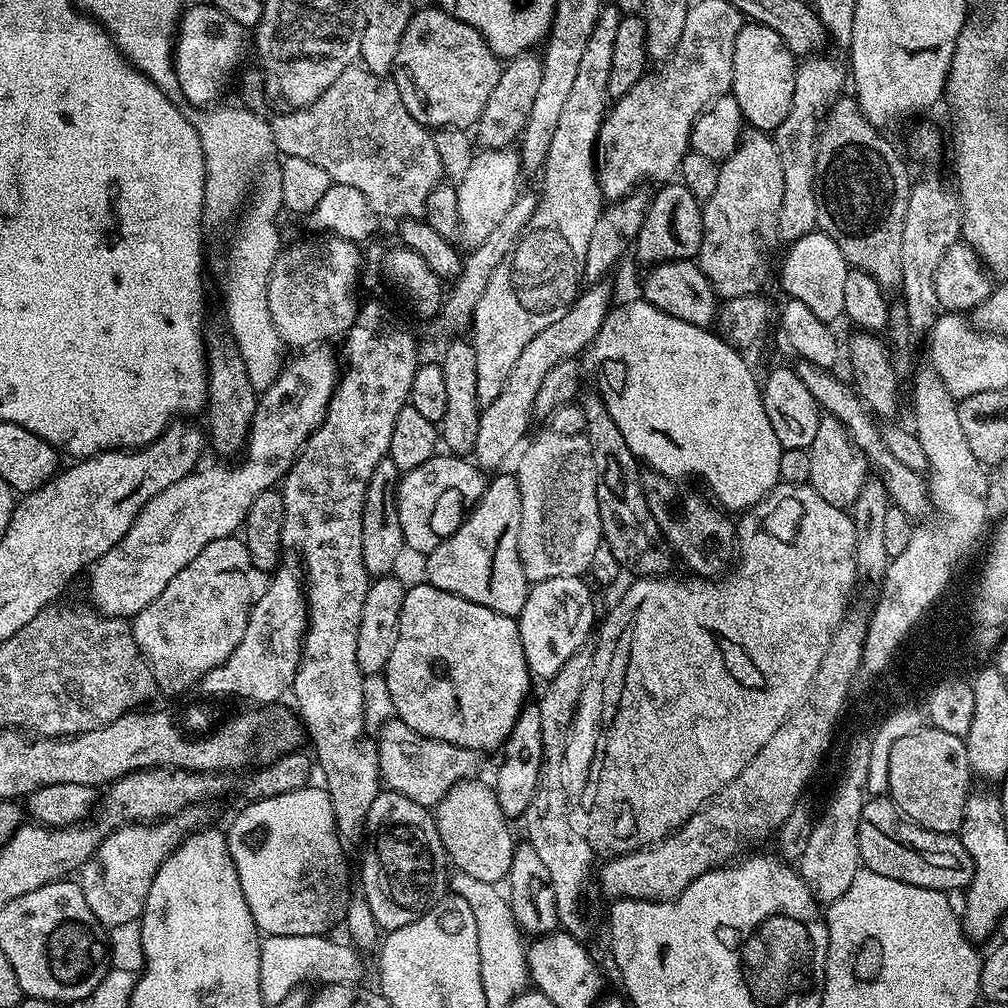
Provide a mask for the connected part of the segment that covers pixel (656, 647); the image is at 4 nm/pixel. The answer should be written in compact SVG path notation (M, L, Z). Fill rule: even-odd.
M797 482L795 484L781 483L779 486L772 489L768 495L756 503L753 508L747 509L739 517L736 524L736 542L738 545L738 559L735 561L734 567L723 578L688 578L692 580L668 580L667 575L649 576L647 578L636 578L631 582L632 585L625 590L620 596L620 601L612 608L612 613L603 620L598 628L598 635L595 637L596 653L592 659L590 666L590 674L586 678L586 686L582 690L582 698L576 707L576 717L572 723L570 730L570 738L566 742L566 754L564 755L564 785L566 786L566 794L568 795L568 813L570 814L570 822L574 826L574 830L578 830L578 834L582 834L582 838L586 838L586 842L597 853L608 852L606 854L623 854L628 852L636 852L640 849L645 849L651 845L657 845L665 837L679 831L686 821L691 816L704 807L712 796L718 794L723 787L732 782L734 778L741 774L746 768L746 764L766 742L769 742L773 737L774 732L782 726L782 722L786 721L788 715L795 710L802 702L806 690L810 686L810 682L814 678L814 674L818 674L818 666L822 666L822 658L826 658L826 650L830 646L830 640L834 638L836 631L840 629L841 622L846 618L846 613L849 611L848 599L852 596L852 587L858 583L858 575L855 564L855 530L854 522L851 515L845 509L838 506L830 506L830 502L825 502L817 492L813 490L807 483Z

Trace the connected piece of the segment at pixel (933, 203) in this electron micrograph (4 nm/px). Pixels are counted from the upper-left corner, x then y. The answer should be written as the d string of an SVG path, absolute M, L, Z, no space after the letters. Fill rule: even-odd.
M928 176L913 185L907 202L906 219L902 232L902 278L900 299L908 310L913 335L935 329L941 306L934 289L934 274L938 264L950 246L960 239L960 210L955 193L946 190L945 184L936 176Z

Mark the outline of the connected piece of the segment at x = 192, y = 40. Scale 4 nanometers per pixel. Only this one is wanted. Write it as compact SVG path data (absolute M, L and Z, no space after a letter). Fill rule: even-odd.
M215 3L196 4L192 9L185 11L178 21L178 31L174 41L174 63L176 65L176 86L179 95L184 95L192 106L212 106L217 103L220 91L228 84L228 79L232 76L232 71L240 64L240 59L244 56L244 36L245 29L234 22L222 10L218 10Z

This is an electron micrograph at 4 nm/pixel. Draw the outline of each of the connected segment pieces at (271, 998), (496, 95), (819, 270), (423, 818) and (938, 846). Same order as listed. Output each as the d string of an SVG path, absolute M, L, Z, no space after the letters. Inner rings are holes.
M327 935L323 936L264 936L260 942L260 973L258 974L258 986L264 999L265 1005L275 1006L286 998L286 994L293 992L295 988L307 985L307 980L313 976L320 980L321 985L327 984L353 984L359 985L364 979L364 964L351 943L335 944L328 940Z
M529 50L521 56L511 57L501 67L498 83L486 101L486 110L482 110L474 125L474 140L481 149L506 148L519 137L526 126L526 118L530 116L530 106L534 104L538 86L542 83L543 65L543 59L535 51Z
M819 230L793 241L780 268L780 284L787 297L805 303L814 316L822 323L831 325L843 317L845 298L843 287L846 286L846 274L849 264L839 250L837 243Z
M380 790L370 805L370 812L365 816L365 830L362 840L364 853L360 856L360 880L364 883L362 895L370 906L370 914L376 919L377 929L391 930L410 926L445 891L446 857L440 835L436 829L435 815L423 808L418 802L410 802L394 790Z
M887 795L865 799L858 822L858 850L863 867L910 886L952 894L955 888L967 889L974 878L974 862L959 835L923 828L909 820Z

